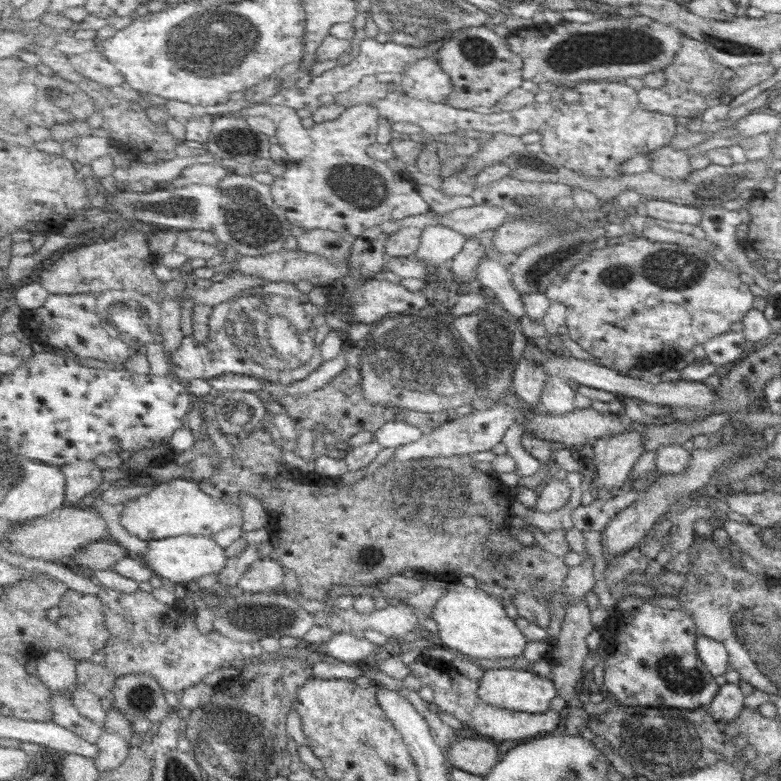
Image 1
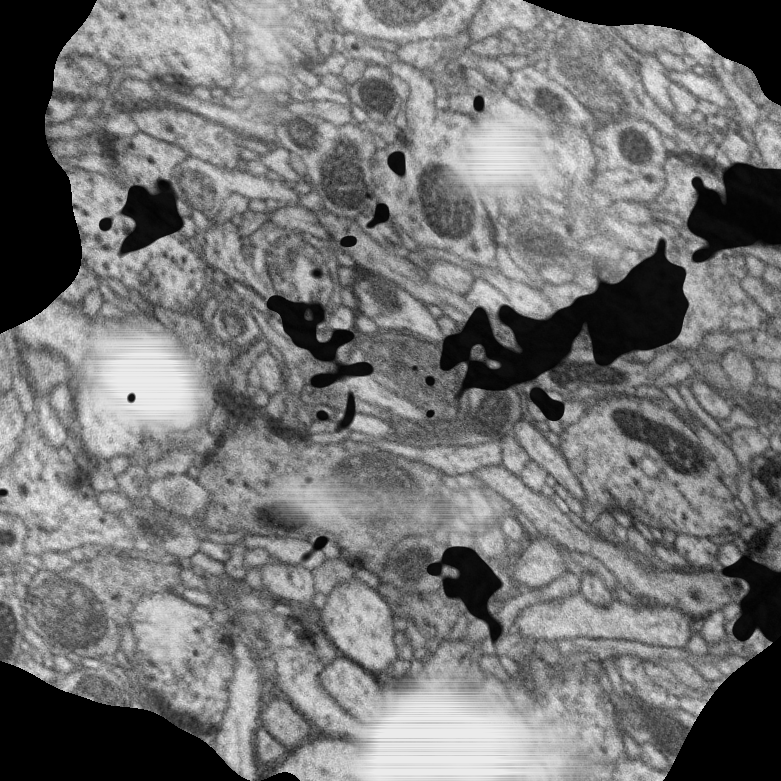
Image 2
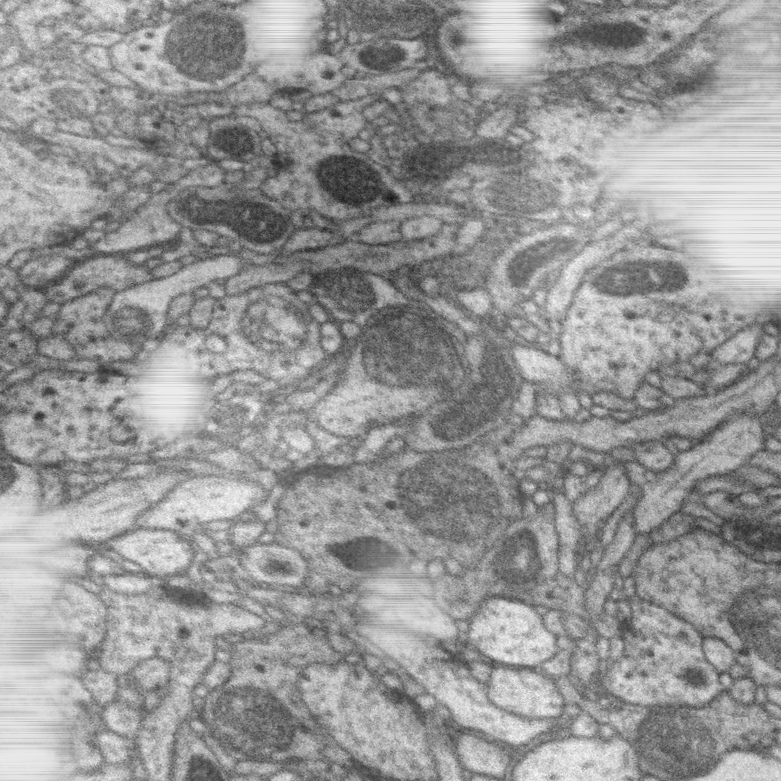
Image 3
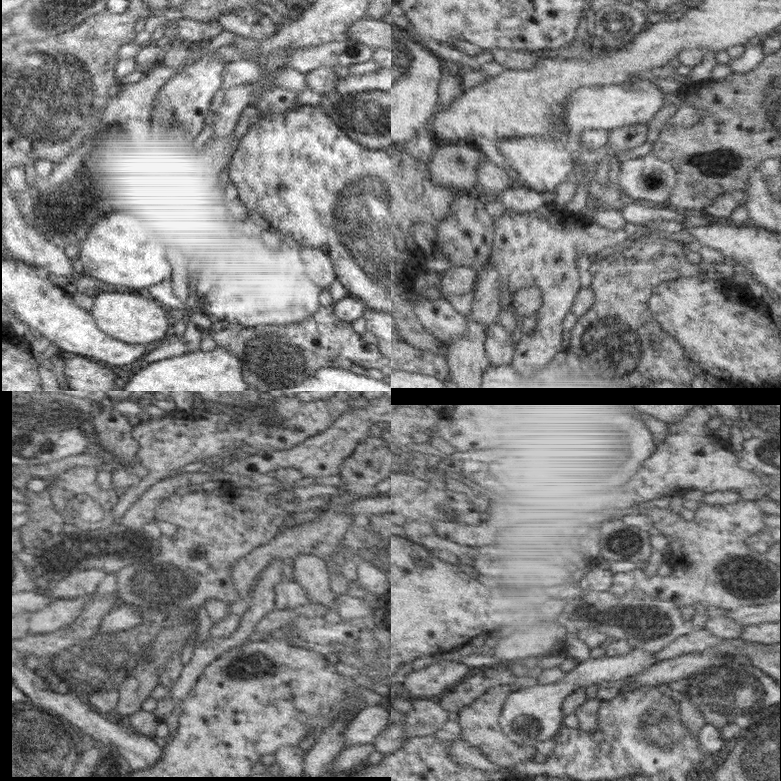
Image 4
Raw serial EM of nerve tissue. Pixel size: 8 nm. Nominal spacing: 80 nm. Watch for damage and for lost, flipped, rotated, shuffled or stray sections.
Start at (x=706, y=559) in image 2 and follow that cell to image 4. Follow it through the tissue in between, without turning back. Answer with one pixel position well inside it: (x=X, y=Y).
(x=368, y=724)

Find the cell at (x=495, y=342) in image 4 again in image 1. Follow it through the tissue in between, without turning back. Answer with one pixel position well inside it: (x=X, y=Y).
(x=115, y=751)

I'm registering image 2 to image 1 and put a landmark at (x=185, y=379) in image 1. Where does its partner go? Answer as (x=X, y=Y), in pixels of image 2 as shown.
(x=211, y=262)

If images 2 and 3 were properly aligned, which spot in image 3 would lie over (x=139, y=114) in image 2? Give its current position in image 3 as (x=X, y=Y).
(x=51, y=288)

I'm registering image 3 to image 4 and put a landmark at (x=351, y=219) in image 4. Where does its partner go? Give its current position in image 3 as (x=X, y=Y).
(x=746, y=612)

